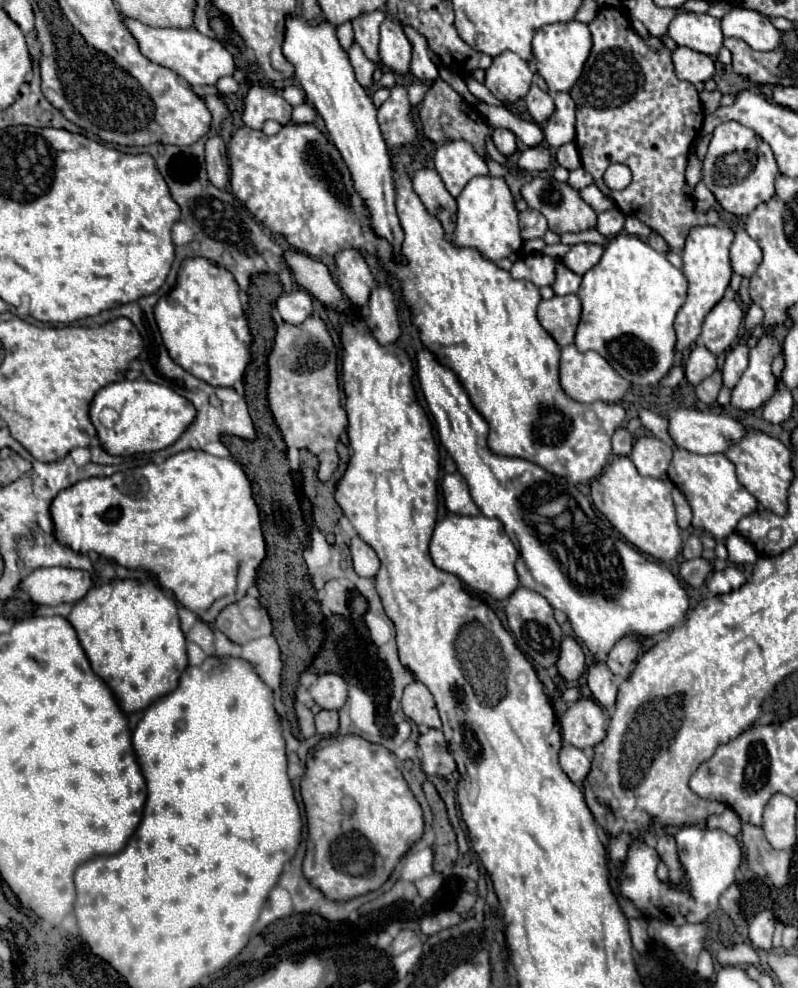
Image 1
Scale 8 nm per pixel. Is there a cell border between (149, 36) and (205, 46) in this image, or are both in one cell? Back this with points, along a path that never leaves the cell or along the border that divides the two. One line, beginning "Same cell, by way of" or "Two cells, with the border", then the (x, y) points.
Same cell, by way of (149, 35), (179, 36)

